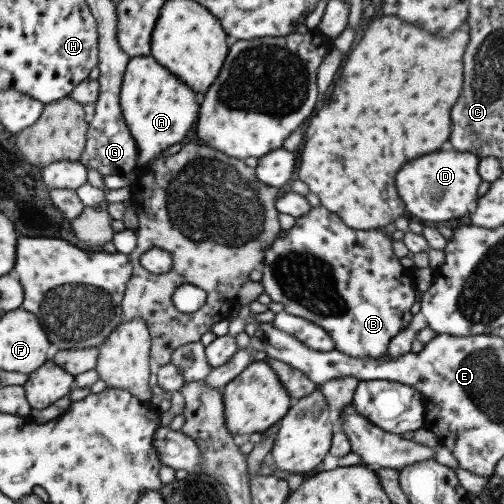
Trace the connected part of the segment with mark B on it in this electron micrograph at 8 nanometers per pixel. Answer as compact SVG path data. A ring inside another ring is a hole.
M320 205L318 207L310 207L299 218L295 218L293 227L285 231L287 232L283 239L277 235L276 239L269 245L269 248L265 250L261 262L262 275L260 283L264 288L263 292L269 296L271 302L283 305L283 312L292 314L292 316L299 316L303 320L307 320L319 326L322 330L325 330L331 341L333 341L334 349L337 352L350 355L351 358L365 358L366 356L369 358L378 358L378 356L386 354L387 346L391 339L395 335L399 335L399 332L403 331L409 325L412 316L409 309L415 303L416 296L411 269L401 266L398 258L393 254L391 249L393 240L390 237L386 237L380 229L357 230L349 228L337 215L325 210Z

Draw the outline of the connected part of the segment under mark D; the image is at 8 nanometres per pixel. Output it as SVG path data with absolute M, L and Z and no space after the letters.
M441 151L419 156L405 162L395 174L395 188L411 216L417 216L426 225L443 220L467 217L476 207L476 190L482 181L476 171L478 156L470 152Z

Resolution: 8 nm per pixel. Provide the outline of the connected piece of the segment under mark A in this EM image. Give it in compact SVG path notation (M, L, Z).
M150 54L131 57L126 64L120 86L118 104L125 124L137 145L136 169L144 169L147 161L162 150L181 143L197 118L197 102L189 85L181 84L173 73L162 67Z

